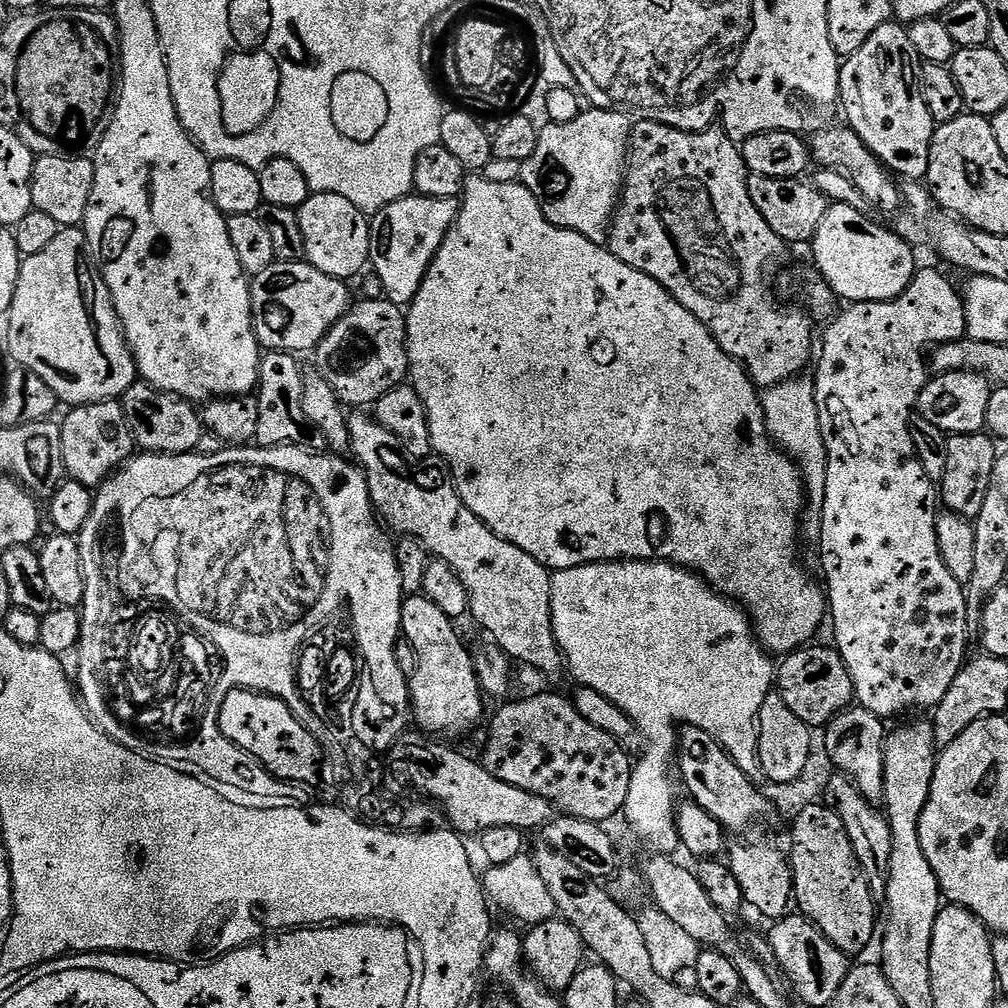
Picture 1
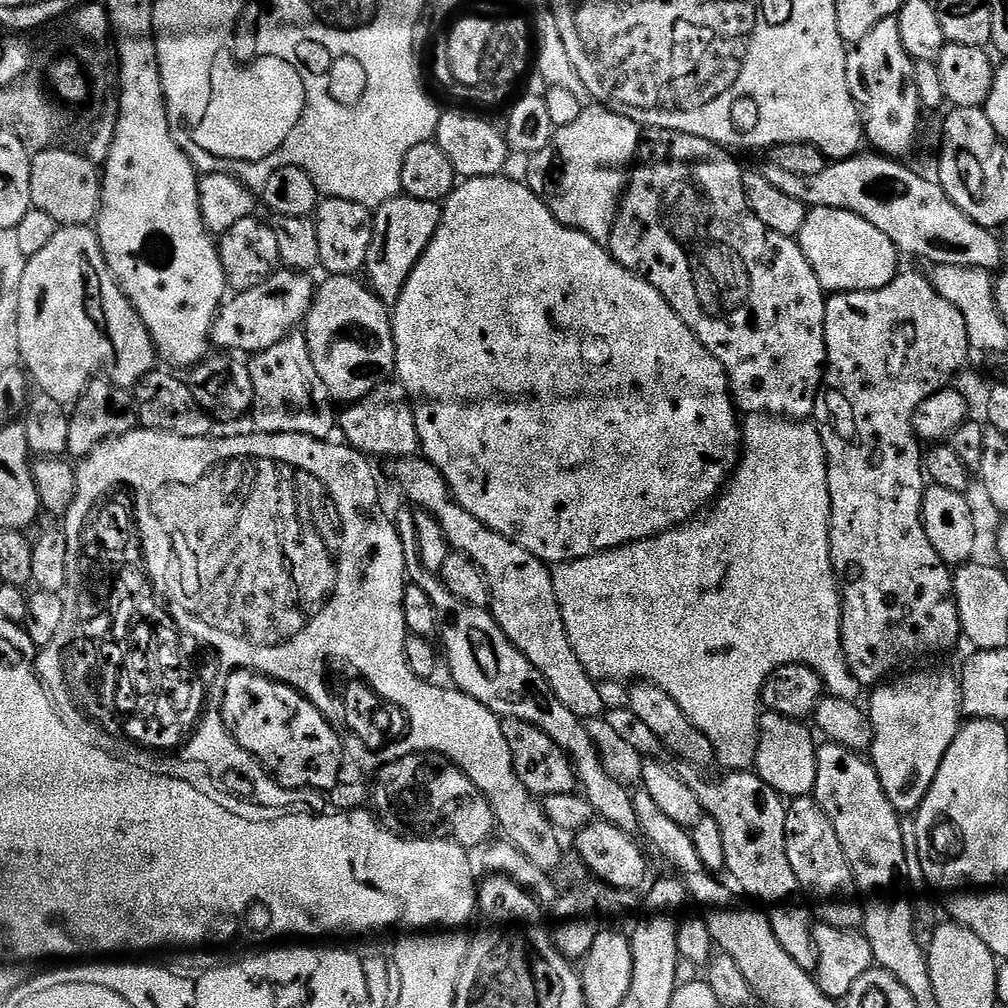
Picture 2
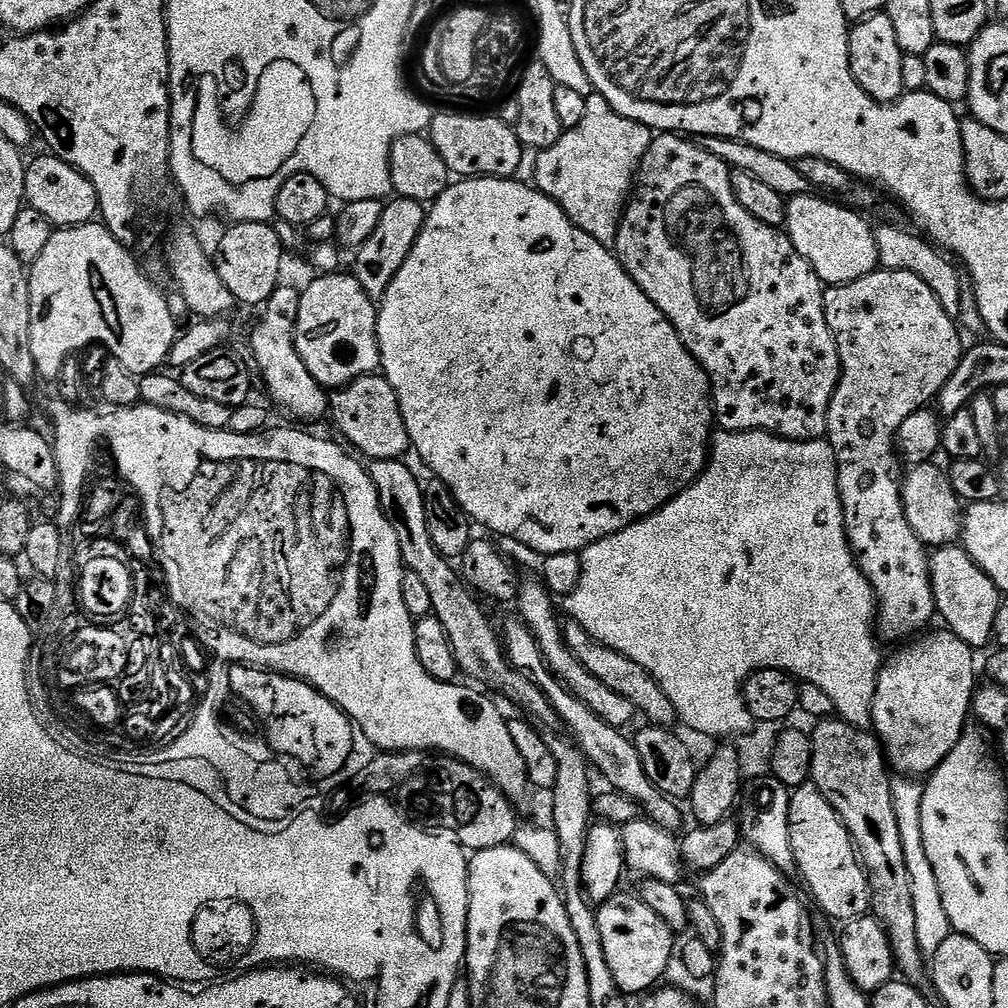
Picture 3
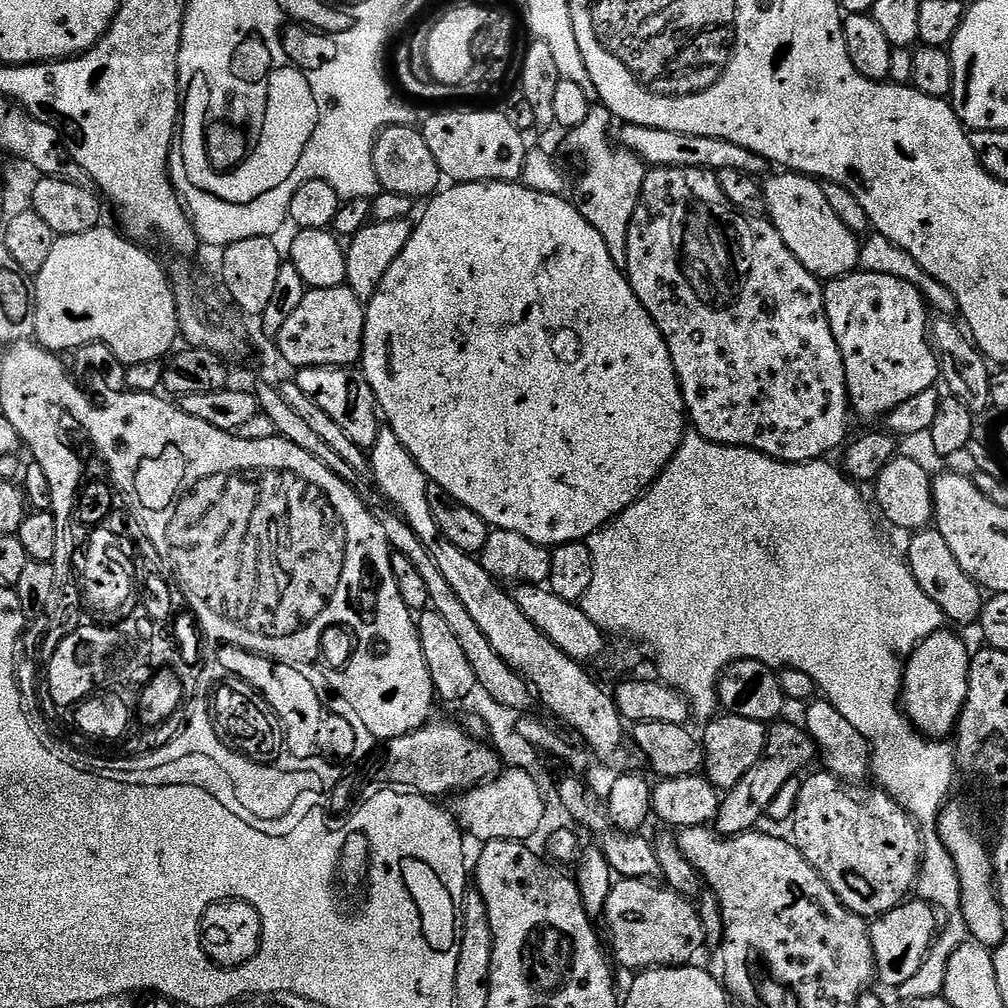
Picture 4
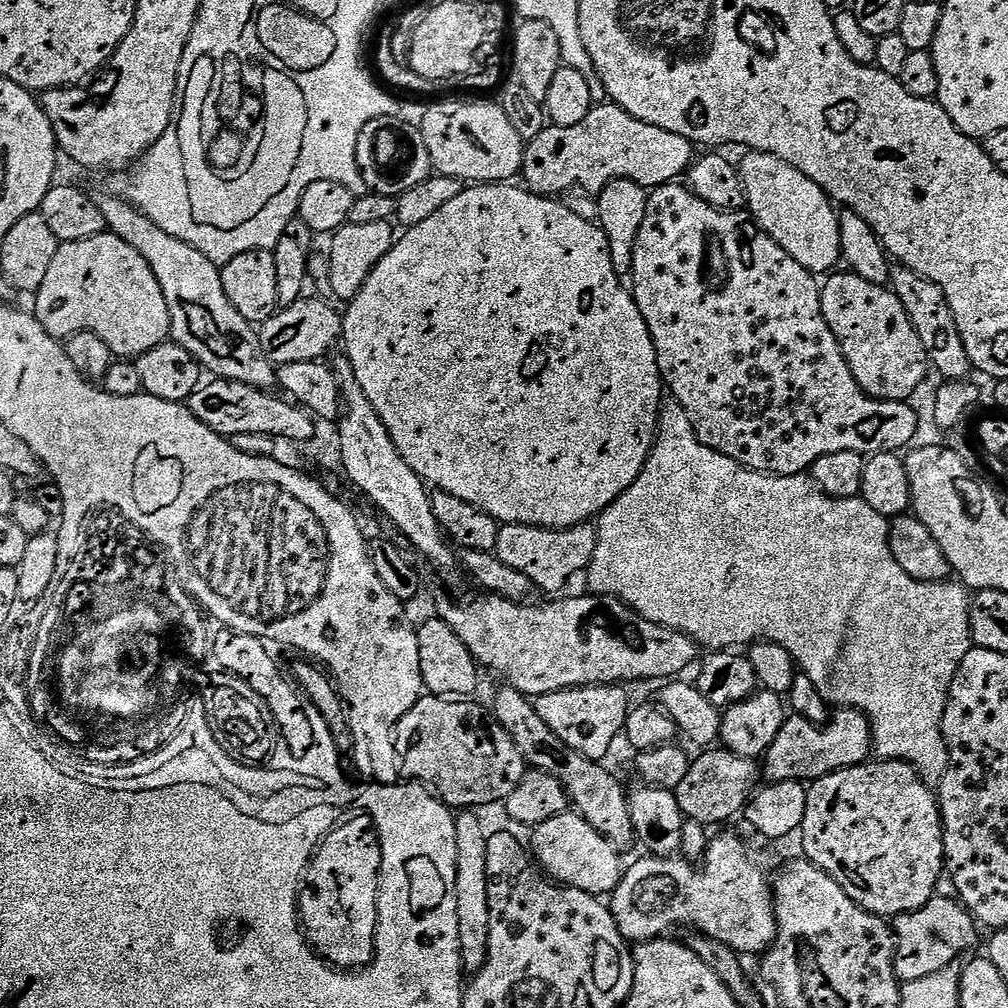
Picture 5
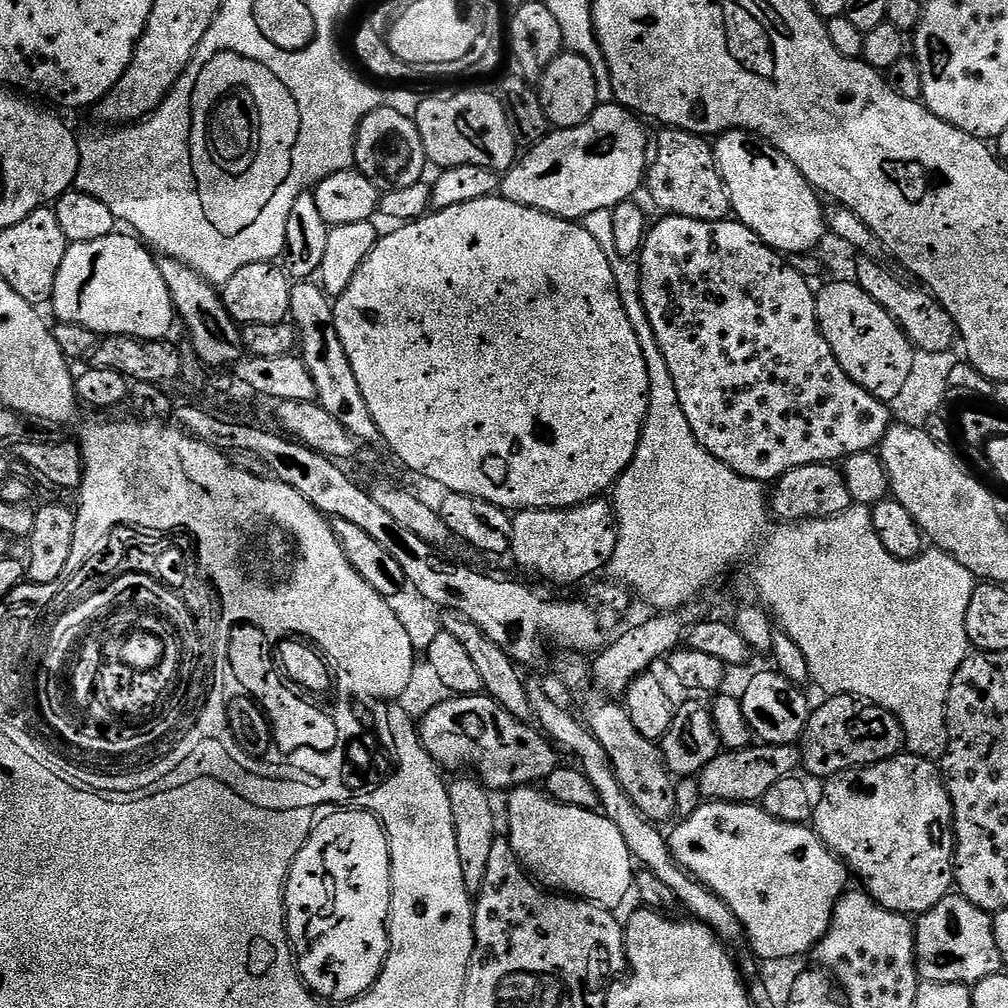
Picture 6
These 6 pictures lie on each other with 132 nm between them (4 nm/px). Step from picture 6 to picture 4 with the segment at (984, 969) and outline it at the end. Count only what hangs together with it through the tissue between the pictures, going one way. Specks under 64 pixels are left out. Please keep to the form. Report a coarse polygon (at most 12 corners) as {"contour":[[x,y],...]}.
{"contour":[[909,899],[868,933],[878,980],[918,974],[937,931],[932,905]]}

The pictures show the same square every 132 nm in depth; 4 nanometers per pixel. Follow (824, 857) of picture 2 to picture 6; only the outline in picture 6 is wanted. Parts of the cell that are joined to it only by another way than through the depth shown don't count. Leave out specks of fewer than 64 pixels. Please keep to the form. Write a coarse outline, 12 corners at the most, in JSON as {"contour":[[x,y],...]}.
{"contour":[[901,754],[827,781],[814,830],[881,908],[954,888],[937,761]]}

